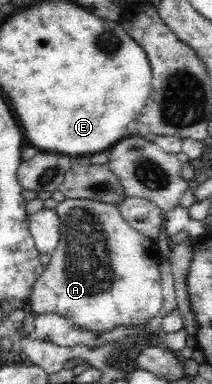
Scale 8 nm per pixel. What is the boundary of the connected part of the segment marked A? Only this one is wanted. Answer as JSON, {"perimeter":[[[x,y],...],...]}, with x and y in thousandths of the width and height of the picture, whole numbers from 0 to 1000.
{"perimeter":[[[307,516],[274,529],[259,549],[283,570],[283,620],[274,641],[236,659],[231,685],[160,737],[132,797],[151,815],[278,815],[354,849],[458,870],[533,849],[651,844],[745,820],[769,799],[769,747],[750,708],[764,672],[736,625],[627,596],[580,570],[561,542],[519,529]]]}

